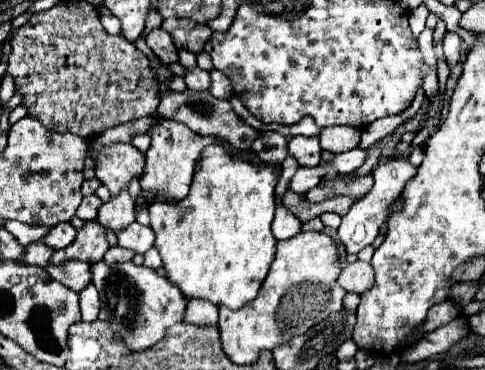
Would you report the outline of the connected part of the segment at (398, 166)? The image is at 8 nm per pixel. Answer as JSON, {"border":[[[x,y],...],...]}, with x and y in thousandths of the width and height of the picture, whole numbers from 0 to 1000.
{"border":[[[835,424],[798,430],[798,435],[781,441],[781,446],[773,446],[773,457],[769,457],[769,484],[773,484],[769,511],[753,532],[744,532],[740,543],[732,543],[724,554],[720,576],[707,586],[707,597],[703,597],[699,619],[695,619],[695,646],[707,657],[715,684],[740,684],[753,662],[765,662],[773,651],[773,641],[781,635],[781,614],[798,597],[802,559],[806,559],[810,538],[823,532],[835,495],[856,473],[856,462],[860,462],[860,451],[843,446]]]}

